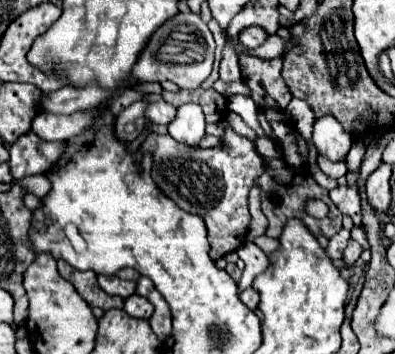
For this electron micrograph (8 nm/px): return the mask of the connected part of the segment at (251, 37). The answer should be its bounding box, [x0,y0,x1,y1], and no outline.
[240,27,270,49]

